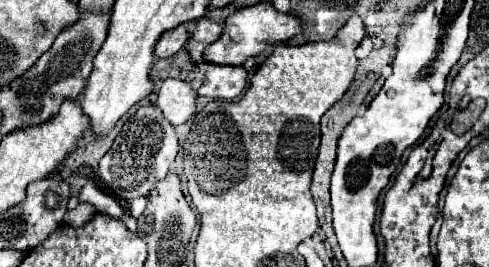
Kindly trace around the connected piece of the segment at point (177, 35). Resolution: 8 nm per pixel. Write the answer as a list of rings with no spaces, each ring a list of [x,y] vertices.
[[[177,26],[175,30],[169,30],[167,34],[163,34],[163,38],[159,38],[157,46],[155,46],[155,56],[157,58],[169,58],[173,54],[177,54],[183,44],[187,42],[189,34],[185,30],[185,26]]]

